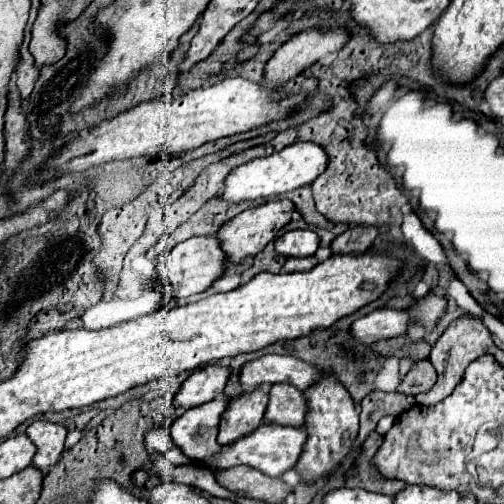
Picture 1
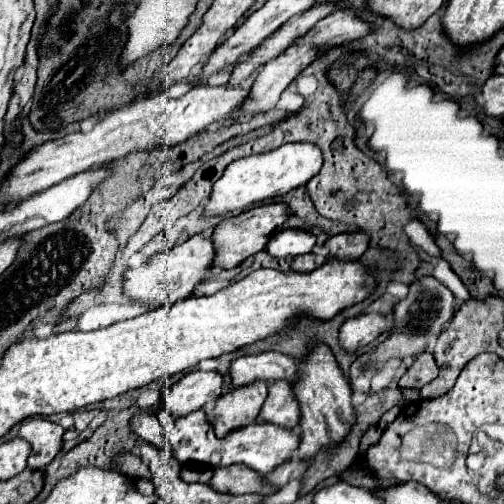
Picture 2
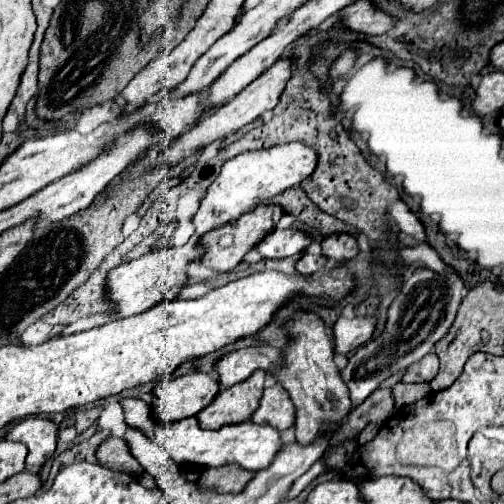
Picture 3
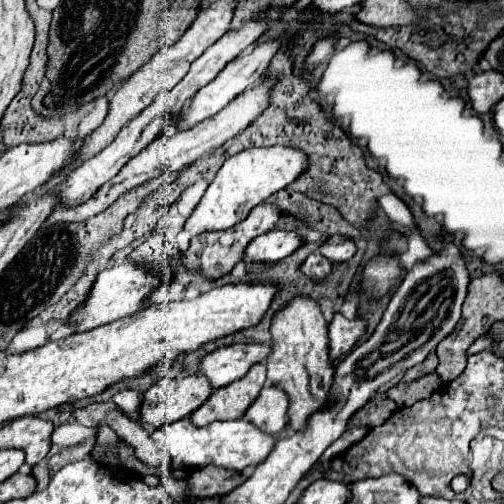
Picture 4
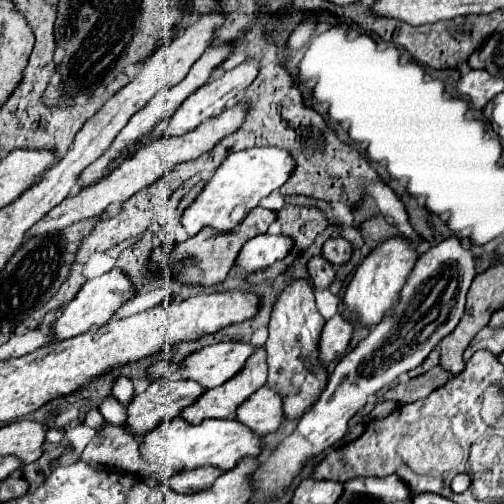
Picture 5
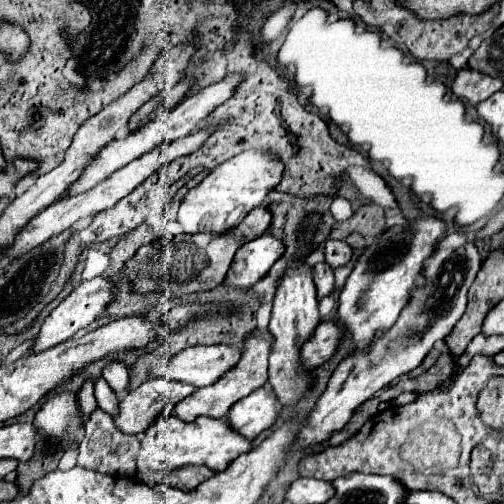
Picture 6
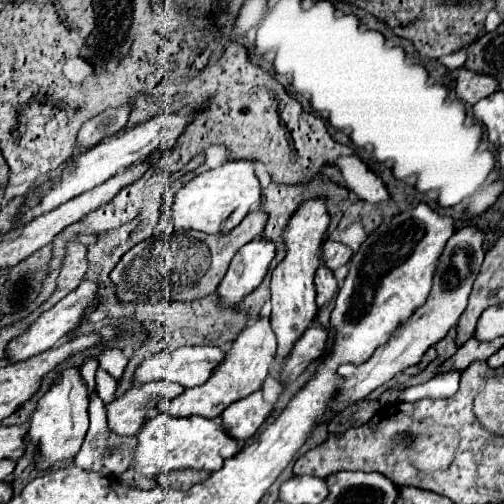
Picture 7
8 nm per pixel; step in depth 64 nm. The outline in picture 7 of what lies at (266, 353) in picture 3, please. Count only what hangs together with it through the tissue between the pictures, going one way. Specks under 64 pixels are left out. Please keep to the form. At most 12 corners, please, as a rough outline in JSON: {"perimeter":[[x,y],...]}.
{"perimeter":[[184,346],[146,358],[136,386],[170,380],[200,386],[224,350]]}

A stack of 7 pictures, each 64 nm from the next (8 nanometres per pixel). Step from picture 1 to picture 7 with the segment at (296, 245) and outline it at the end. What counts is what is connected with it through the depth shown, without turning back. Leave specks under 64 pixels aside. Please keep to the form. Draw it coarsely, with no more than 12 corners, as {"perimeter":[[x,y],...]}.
{"perimeter":[[252,240],[230,262],[216,294],[236,306],[266,276],[272,240]]}

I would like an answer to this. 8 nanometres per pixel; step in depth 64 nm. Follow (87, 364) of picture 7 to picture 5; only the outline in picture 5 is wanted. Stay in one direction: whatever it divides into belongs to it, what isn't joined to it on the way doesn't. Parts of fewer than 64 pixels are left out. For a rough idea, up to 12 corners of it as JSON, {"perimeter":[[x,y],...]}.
{"perimeter":[[98,409],[87,412],[84,424],[95,430],[103,427],[105,420]]}

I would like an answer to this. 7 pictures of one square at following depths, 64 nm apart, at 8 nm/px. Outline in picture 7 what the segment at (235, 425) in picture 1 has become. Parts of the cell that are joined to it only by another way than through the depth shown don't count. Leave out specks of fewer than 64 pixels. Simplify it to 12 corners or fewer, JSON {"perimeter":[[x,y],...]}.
{"perimeter":[[268,318],[234,340],[206,384],[160,404],[216,418],[262,388],[276,356]]}

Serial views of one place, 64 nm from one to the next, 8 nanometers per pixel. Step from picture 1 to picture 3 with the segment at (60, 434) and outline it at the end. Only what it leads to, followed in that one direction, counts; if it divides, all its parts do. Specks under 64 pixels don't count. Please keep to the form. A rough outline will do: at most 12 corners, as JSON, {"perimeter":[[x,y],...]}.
{"perimeter":[[44,418],[12,426],[6,440],[28,446],[28,466],[42,466],[56,450],[58,426]]}

